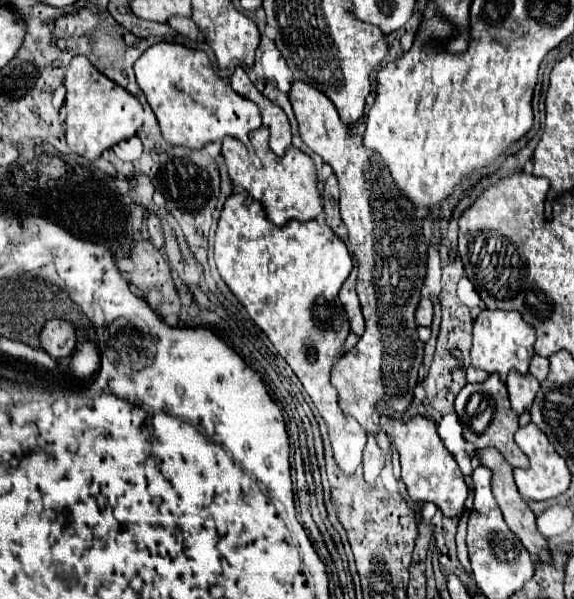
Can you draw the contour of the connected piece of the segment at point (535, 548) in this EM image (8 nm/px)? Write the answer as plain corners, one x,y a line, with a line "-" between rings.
495,447
479,449
479,451
475,453
475,457
479,459
481,465
485,465
485,467
489,467
489,469
493,471
493,493
497,495
495,499
497,499
501,511
503,511
503,517
505,517
505,523
509,525
509,529
521,539
521,543
525,545
525,549
527,549
531,555
535,555
537,559
547,561
547,559
549,559
549,555
547,555
547,553
549,553
549,551
547,551
547,543
545,543
543,535
537,531
533,511
527,507
527,503
523,501
523,497
521,497
519,491
517,491
517,485
515,485
515,481
513,481
513,467
503,459
503,455
499,455
499,451
495,451

